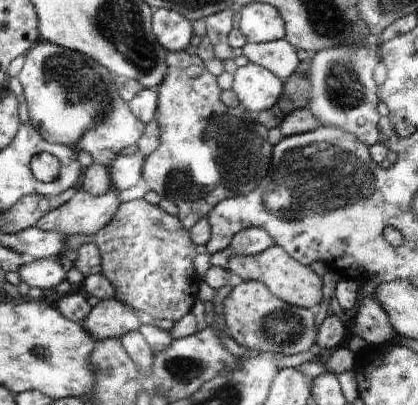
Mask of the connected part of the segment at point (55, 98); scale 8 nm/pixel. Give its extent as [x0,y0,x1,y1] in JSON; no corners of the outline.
[18,40,148,168]

